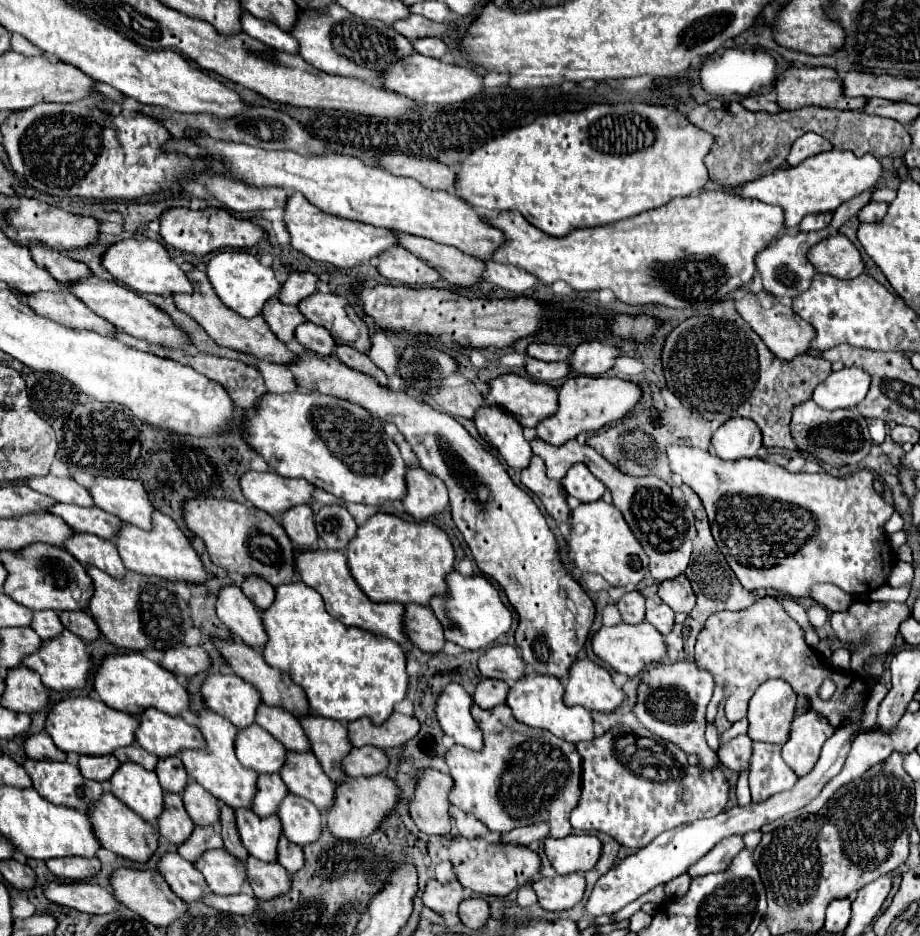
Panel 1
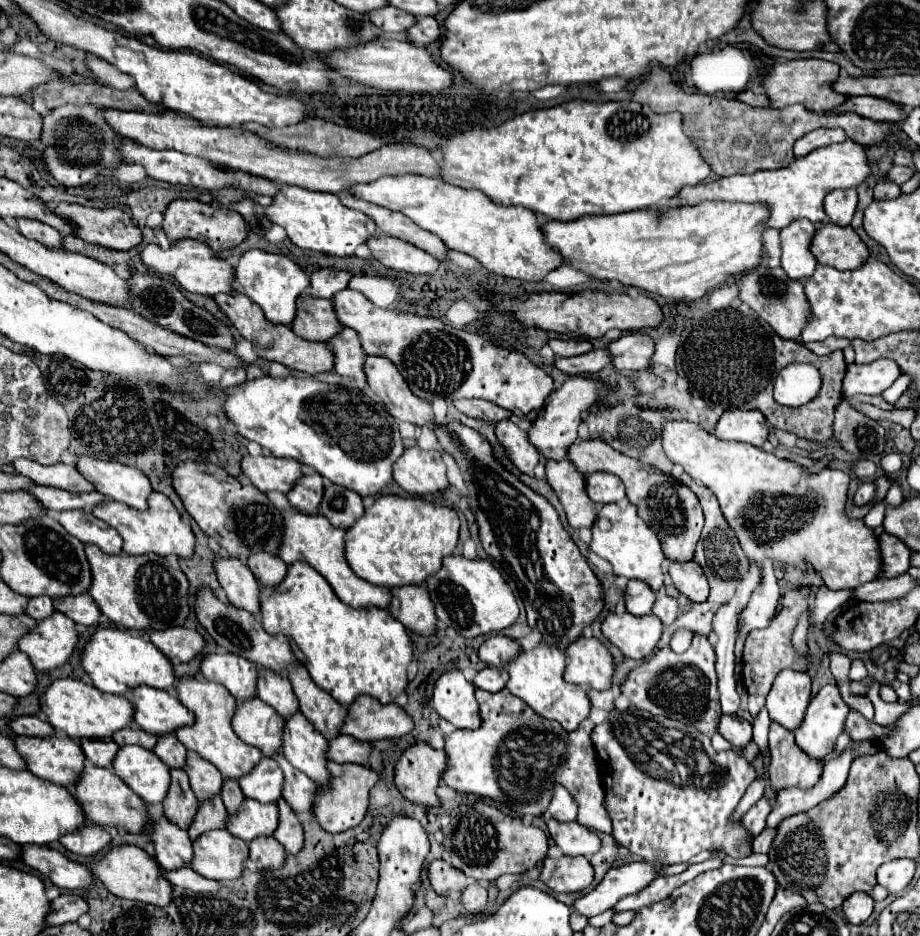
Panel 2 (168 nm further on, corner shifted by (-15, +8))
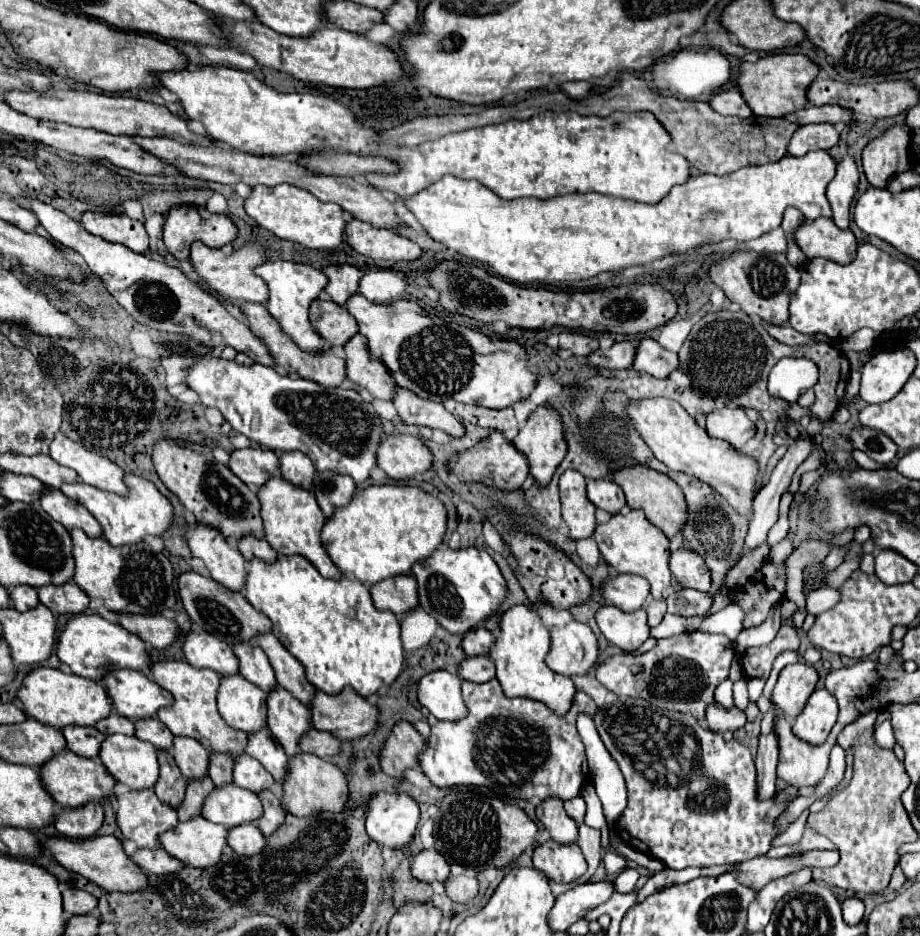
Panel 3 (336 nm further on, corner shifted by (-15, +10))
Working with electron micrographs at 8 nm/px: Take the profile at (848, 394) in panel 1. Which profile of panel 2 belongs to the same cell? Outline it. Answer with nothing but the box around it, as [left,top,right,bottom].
[843,359,899,397]

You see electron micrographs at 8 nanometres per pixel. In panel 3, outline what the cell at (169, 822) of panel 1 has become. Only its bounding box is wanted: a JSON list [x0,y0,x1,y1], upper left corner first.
[155,751,187,807]

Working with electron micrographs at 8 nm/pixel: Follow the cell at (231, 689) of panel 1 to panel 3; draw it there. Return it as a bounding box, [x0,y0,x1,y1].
[183,629,239,675]

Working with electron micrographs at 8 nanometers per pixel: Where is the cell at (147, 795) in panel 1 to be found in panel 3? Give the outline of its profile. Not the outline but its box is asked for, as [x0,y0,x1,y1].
[99,735,159,789]

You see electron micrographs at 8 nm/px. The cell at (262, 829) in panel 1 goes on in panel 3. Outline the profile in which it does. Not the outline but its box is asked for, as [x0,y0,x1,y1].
[201,783,263,827]

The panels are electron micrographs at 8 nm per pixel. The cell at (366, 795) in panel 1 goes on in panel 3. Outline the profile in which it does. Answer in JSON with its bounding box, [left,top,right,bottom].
[281,753,349,817]

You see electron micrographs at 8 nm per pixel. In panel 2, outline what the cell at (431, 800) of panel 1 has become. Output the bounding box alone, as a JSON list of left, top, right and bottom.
[395,741,447,807]

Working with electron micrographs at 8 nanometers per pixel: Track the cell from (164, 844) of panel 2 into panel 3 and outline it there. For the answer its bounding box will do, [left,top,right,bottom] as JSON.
[117,789,177,849]

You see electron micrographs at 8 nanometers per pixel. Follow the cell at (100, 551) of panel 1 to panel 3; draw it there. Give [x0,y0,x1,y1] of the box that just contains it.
[39,487,101,537]

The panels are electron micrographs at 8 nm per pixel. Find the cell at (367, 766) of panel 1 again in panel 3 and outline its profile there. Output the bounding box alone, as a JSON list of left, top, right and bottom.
[299,729,339,759]

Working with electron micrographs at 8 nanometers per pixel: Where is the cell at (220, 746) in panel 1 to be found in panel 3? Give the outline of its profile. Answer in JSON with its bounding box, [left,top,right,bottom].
[151,659,247,757]

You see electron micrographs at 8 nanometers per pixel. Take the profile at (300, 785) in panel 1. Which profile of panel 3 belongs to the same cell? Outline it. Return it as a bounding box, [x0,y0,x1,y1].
[267,687,311,757]

